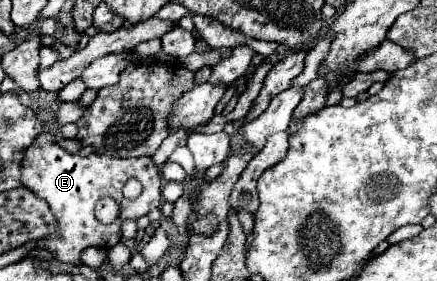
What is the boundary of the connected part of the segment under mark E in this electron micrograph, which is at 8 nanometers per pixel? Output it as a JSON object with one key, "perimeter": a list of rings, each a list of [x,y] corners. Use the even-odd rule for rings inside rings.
{"perimeter":[[[42,133],[26,149],[22,159],[20,183],[30,191],[34,191],[40,199],[44,199],[50,205],[50,211],[54,211],[54,217],[58,219],[58,231],[42,239],[38,243],[38,249],[50,251],[62,263],[82,265],[80,253],[86,247],[98,247],[98,249],[114,247],[122,237],[120,233],[122,221],[126,219],[138,221],[140,217],[148,215],[152,209],[158,209],[162,205],[162,175],[160,169],[154,165],[152,157],[116,159],[96,153],[80,157],[80,155],[70,155],[66,149],[58,147],[52,141],[52,137],[54,137],[52,133]],[[130,177],[136,177],[144,185],[144,191],[136,201],[124,199],[122,195],[122,187]],[[106,195],[114,197],[122,207],[120,217],[112,225],[98,223],[98,219],[94,217],[94,205],[98,203],[98,199]]]}

